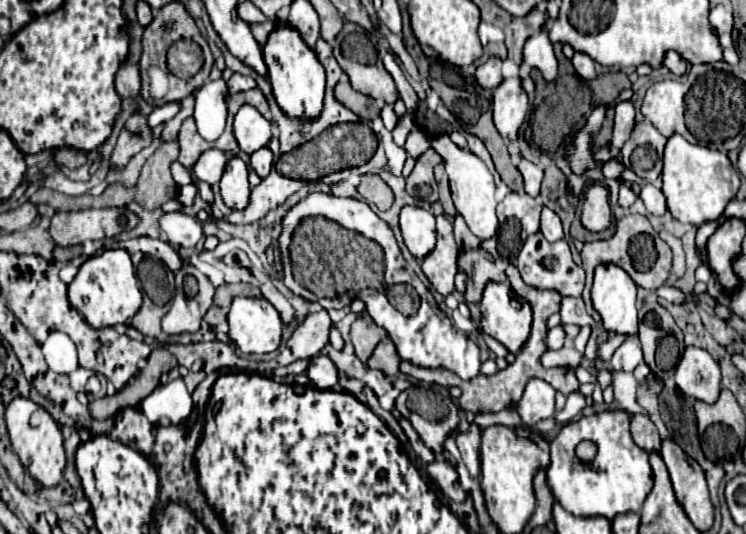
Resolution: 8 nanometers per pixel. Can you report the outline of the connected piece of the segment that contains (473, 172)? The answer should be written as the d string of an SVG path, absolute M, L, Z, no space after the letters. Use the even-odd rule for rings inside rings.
M447 134L433 138L431 146L441 154L443 164L447 168L449 174L449 184L451 184L451 194L453 194L453 204L457 208L457 212L463 216L465 224L469 226L469 230L481 238L481 240L489 240L495 236L497 232L497 216L495 216L495 184L493 184L493 174L489 172L489 168L469 150L461 150L457 148Z

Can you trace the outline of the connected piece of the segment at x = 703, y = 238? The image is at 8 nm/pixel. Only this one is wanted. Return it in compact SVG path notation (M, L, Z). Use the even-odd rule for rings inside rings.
M711 220L711 222L701 224L699 230L697 230L697 242L695 242L695 244L705 250L705 242L707 242L707 238L715 232L715 228L717 228L717 220Z

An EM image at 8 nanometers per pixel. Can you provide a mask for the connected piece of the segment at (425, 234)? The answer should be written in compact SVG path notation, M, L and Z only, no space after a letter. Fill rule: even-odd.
M403 206L399 226L409 252L415 258L425 258L435 246L435 216L419 206Z

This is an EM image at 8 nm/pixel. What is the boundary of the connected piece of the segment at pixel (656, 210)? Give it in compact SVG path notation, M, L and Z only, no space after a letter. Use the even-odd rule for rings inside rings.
M645 184L641 188L641 196L639 196L647 208L647 212L655 214L655 216L663 216L667 212L667 206L665 206L665 196L661 192L661 188L653 186L653 184Z

